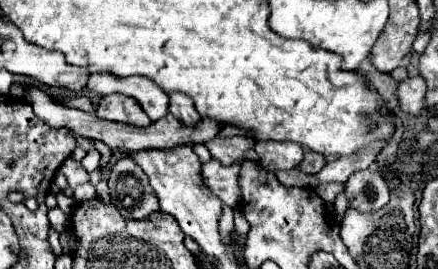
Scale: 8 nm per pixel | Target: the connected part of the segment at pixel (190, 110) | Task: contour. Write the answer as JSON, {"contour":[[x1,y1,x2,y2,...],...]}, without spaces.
{"contour":[[169,93,169,111,175,117,181,117,181,121,185,121,185,125,195,125,201,117,191,101,191,97,185,97,183,93]]}

